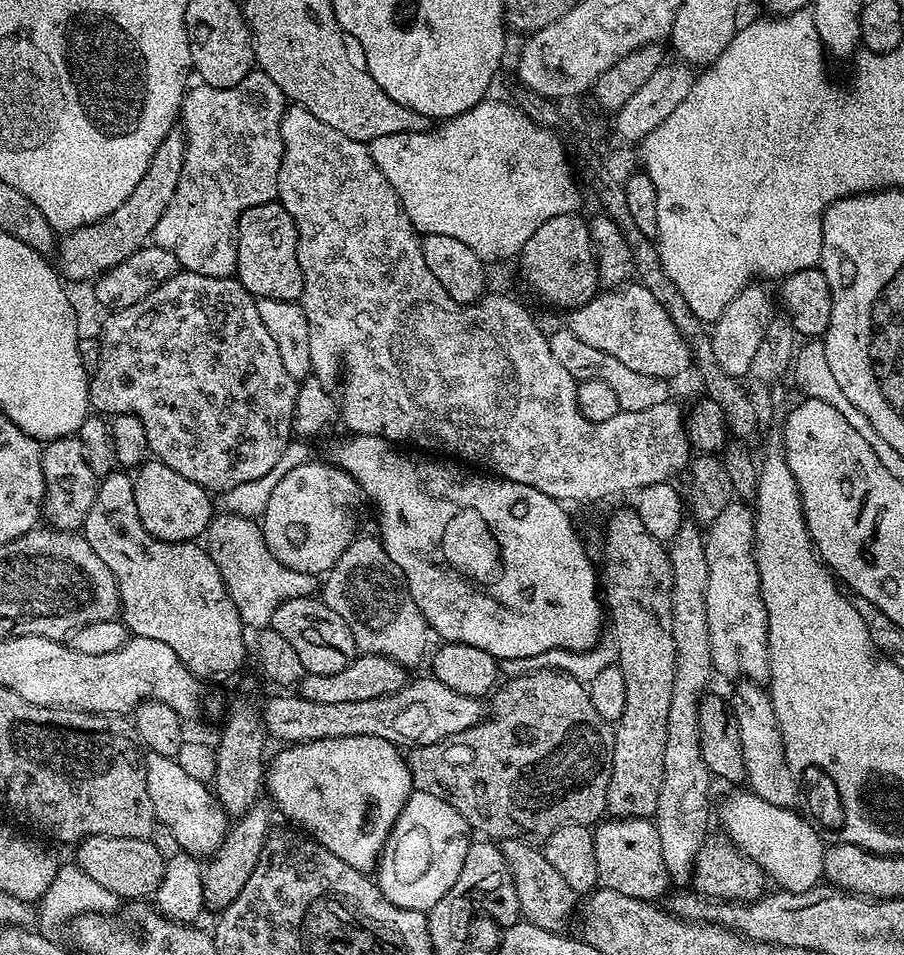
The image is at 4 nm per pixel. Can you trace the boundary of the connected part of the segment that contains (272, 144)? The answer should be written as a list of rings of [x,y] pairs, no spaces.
[[[253,70],[242,82],[229,88],[215,88],[203,82],[189,87],[184,93],[179,119],[184,133],[184,161],[178,178],[178,190],[166,206],[166,214],[158,218],[158,226],[152,232],[155,247],[170,250],[178,258],[181,269],[207,276],[232,276],[236,270],[238,246],[236,227],[240,215],[250,206],[273,203],[278,197],[278,174],[284,157],[284,143],[280,123],[284,117],[286,97],[264,72]]]

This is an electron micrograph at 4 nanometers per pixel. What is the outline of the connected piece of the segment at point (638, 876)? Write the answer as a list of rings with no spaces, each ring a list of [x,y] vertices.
[[[608,818],[595,825],[592,837],[598,878],[603,887],[618,890],[618,894],[626,894],[630,898],[653,902],[659,901],[659,896],[670,888],[666,862],[662,862],[662,842],[658,842],[658,830],[651,819]]]

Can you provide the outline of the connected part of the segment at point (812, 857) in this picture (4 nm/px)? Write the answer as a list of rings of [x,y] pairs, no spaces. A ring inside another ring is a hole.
[[[732,790],[732,793],[725,798],[720,804],[720,824],[724,827],[723,835],[727,839],[732,841],[732,844],[738,849],[742,854],[749,856],[754,862],[758,862],[758,866],[764,871],[765,877],[769,881],[772,880],[776,883],[775,887],[777,889],[783,890],[785,892],[791,892],[793,894],[797,892],[808,892],[810,889],[817,887],[821,883],[822,877],[824,875],[824,849],[826,847],[825,841],[822,839],[817,827],[812,823],[811,819],[799,816],[799,811],[793,810],[791,808],[782,809],[781,806],[772,806],[769,802],[764,802],[762,798],[758,797],[749,790],[743,790],[743,792],[736,792],[740,790]]]

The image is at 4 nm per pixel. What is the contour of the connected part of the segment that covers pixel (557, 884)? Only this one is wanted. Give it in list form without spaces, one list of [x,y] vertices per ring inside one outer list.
[[[526,840],[503,841],[504,857],[512,871],[514,890],[518,894],[520,915],[527,923],[547,932],[563,933],[572,920],[572,911],[577,911],[578,894],[558,875],[558,870],[546,862],[543,851],[535,843]]]

